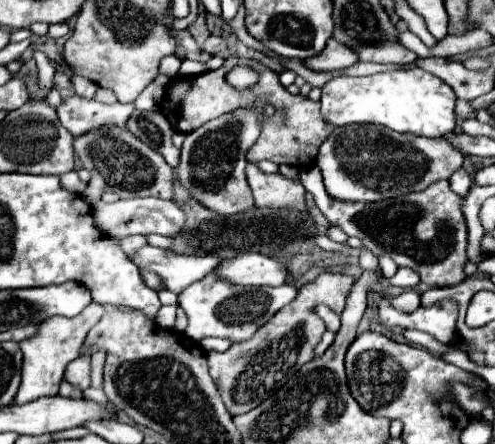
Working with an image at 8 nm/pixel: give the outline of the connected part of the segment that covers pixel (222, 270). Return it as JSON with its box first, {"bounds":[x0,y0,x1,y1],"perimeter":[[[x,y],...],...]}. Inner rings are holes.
{"bounds":[214,253,290,287],"perimeter":[[[240,253],[238,257],[224,259],[222,265],[214,269],[214,273],[230,283],[254,285],[254,287],[264,287],[264,285],[276,287],[286,283],[290,275],[286,265],[262,253]]]}

